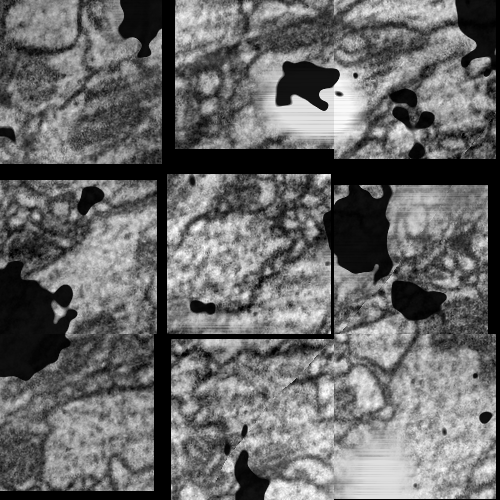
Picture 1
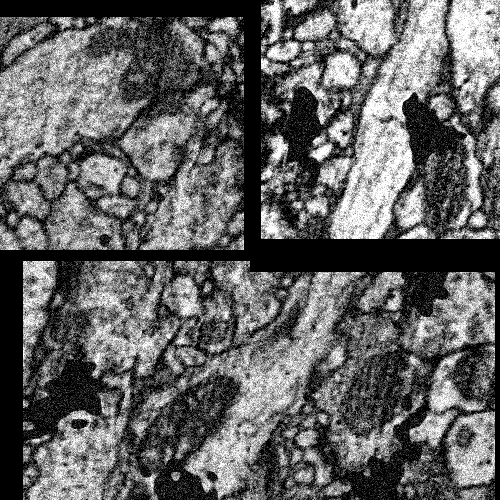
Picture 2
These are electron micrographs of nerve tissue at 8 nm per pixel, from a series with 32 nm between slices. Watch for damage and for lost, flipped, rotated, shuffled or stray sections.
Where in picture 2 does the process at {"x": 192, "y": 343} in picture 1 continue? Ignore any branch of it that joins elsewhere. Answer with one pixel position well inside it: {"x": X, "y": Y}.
{"x": 214, "y": 332}

